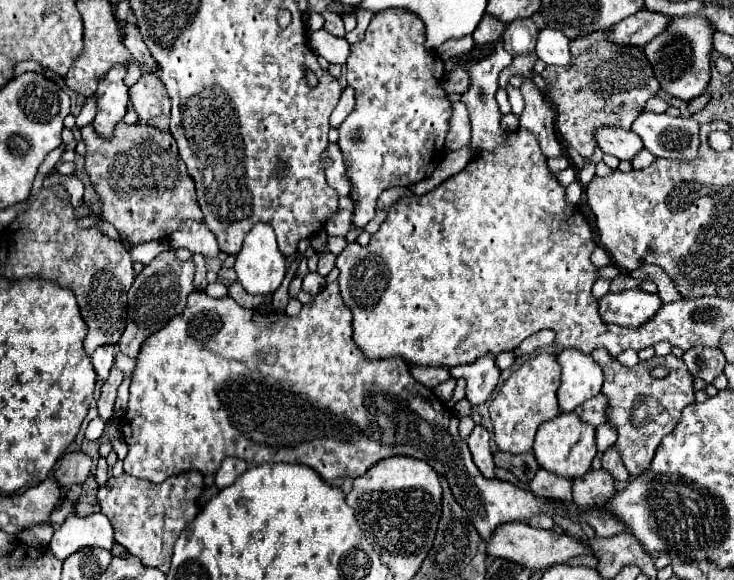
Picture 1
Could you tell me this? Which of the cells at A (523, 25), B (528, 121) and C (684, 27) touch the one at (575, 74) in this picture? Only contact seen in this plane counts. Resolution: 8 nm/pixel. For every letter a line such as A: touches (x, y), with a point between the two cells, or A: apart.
A: apart
B: touches (554, 117)
C: touches (652, 67)

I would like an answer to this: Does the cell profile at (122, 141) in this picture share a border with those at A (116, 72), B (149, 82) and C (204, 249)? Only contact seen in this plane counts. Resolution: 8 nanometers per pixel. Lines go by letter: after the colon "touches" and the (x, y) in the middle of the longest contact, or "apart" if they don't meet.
A: touches (105, 136)
B: touches (152, 127)
C: touches (183, 223)

